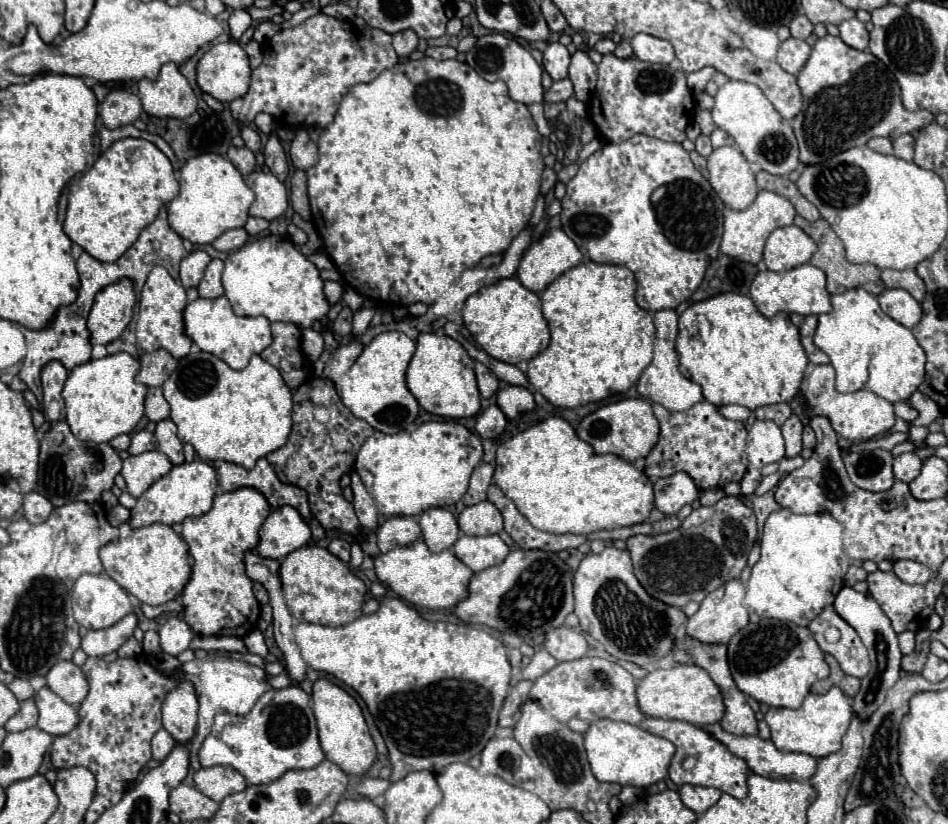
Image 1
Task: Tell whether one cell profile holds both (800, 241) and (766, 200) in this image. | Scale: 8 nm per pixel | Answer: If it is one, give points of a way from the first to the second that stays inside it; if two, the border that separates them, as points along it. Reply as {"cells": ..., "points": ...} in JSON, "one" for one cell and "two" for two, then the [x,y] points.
{"cells":"two","points":[[761,265],[764,246],[767,242],[767,239],[769,238],[769,235],[779,227],[786,227],[794,224]]}

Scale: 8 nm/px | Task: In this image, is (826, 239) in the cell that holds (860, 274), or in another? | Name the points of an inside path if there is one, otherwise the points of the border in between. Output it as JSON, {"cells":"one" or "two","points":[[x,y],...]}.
{"cells":"one","points":[[848,267],[837,250]]}

